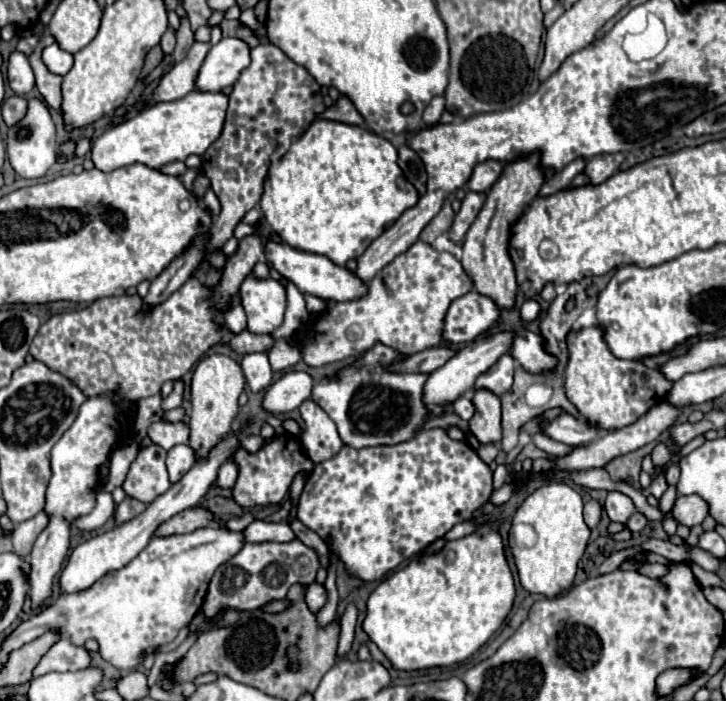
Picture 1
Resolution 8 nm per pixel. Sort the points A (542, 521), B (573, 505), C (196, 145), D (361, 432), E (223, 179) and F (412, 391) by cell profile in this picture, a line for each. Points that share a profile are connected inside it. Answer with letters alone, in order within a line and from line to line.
A B
C
D F
E

